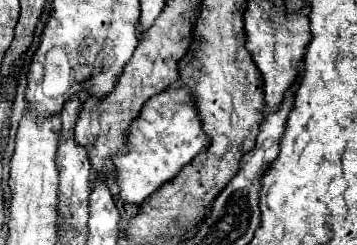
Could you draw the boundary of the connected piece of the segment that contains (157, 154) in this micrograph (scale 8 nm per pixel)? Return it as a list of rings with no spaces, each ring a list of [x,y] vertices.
[[[177,88],[165,90],[143,104],[139,116],[127,130],[125,144],[127,150],[115,154],[113,158],[119,198],[127,204],[143,204],[153,192],[169,182],[181,170],[181,166],[205,152],[209,148],[209,138],[205,138],[205,132],[201,130],[193,96],[185,88]]]

